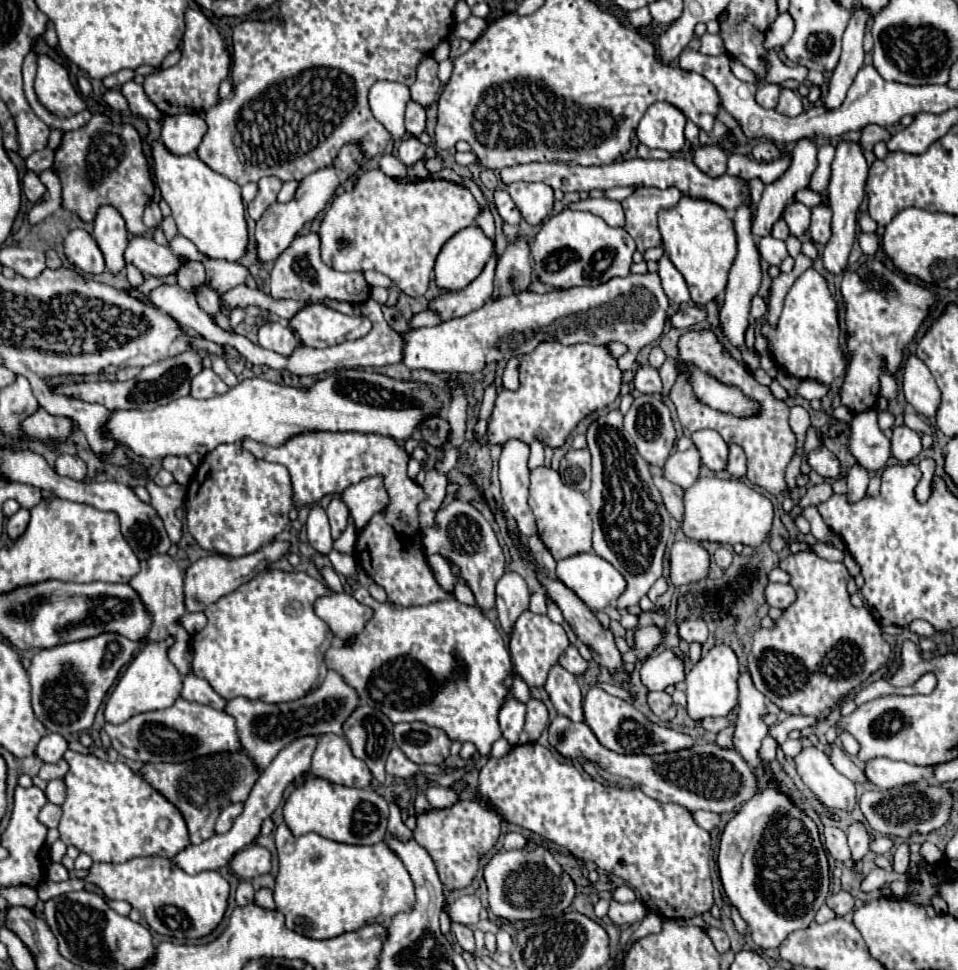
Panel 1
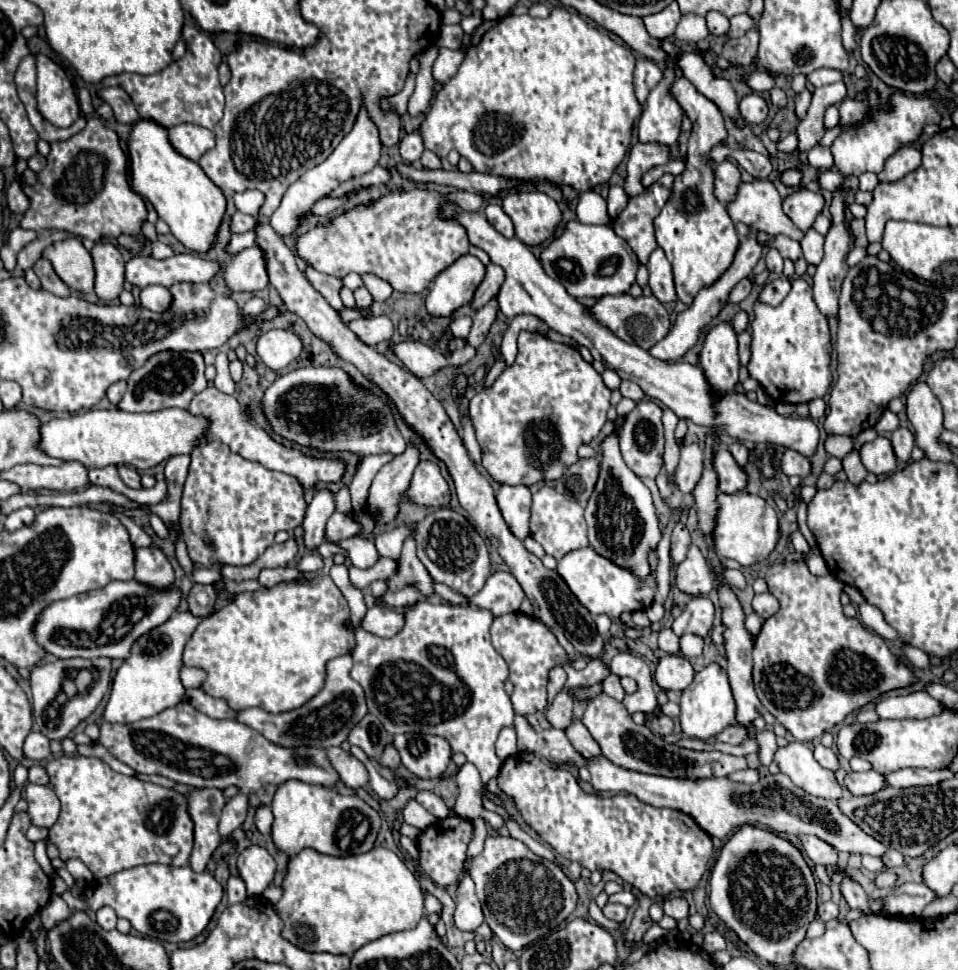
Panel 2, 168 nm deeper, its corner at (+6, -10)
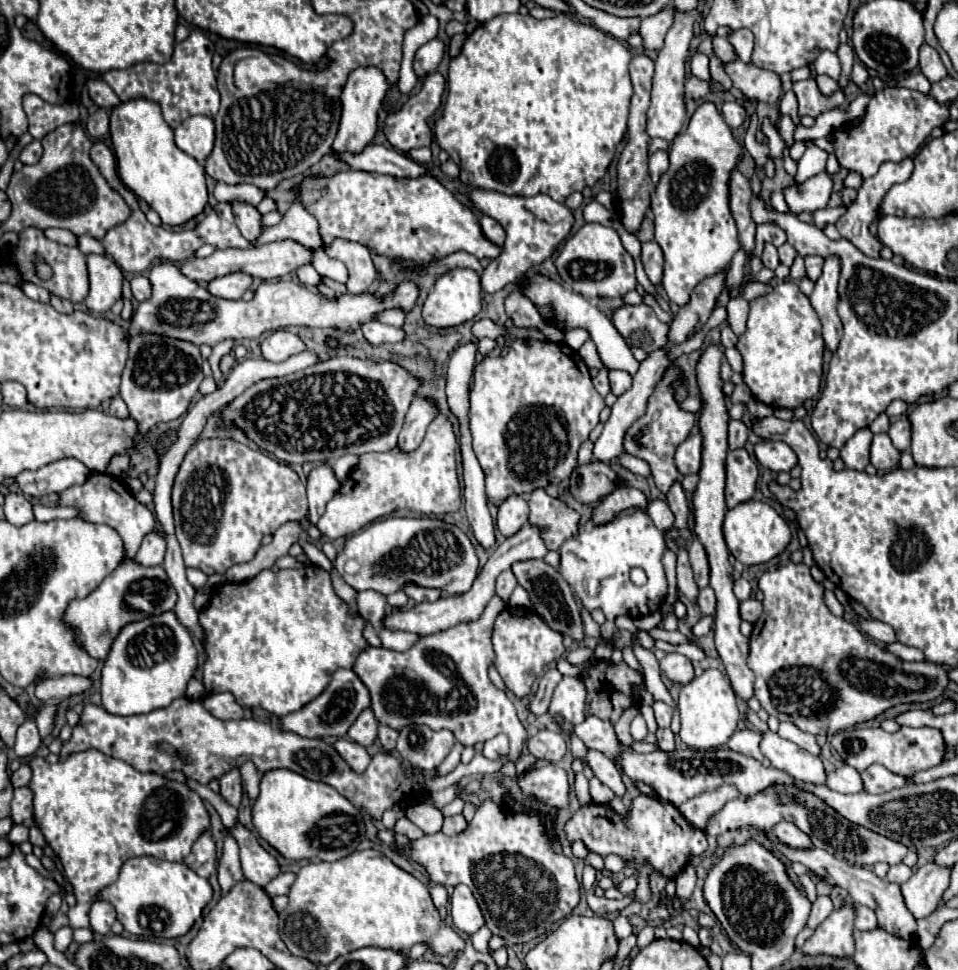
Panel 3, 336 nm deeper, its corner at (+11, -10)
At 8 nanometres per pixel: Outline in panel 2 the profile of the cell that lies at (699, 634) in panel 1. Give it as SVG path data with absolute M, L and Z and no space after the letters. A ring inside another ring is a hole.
M694 597L680 613L680 617L674 619L672 631L676 635L684 633L696 633L706 637L712 629L714 621L714 603L708 597Z

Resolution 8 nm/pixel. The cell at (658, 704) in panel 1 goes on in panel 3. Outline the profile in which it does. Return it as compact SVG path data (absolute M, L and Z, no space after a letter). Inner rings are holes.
M657 729L657 745L663 751L673 751L675 749L675 741L673 741L673 731L671 729Z

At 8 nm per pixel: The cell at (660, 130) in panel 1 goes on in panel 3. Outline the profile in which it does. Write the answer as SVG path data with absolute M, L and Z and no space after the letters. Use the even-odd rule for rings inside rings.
M697 11L691 13L675 13L675 23L667 31L665 45L657 55L655 61L655 75L653 75L653 89L651 89L651 107L647 111L647 135L661 137L665 141L673 141L683 127L685 121L685 61L689 59L689 45L693 39L693 23L697 19Z

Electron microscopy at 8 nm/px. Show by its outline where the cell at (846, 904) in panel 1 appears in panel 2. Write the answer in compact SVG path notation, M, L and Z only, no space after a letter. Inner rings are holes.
M826 901L826 903L820 903L820 919L822 921L830 921L830 919L836 919L838 917L838 905L832 903L832 901Z

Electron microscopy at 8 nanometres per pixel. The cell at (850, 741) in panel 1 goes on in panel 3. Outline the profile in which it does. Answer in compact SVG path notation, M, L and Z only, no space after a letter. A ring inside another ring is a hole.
M877 763L867 767L865 771L861 771L861 779L863 779L867 793L885 793L889 789L905 787L907 783L911 783L911 777L897 775L897 773L885 769L883 765L877 765Z

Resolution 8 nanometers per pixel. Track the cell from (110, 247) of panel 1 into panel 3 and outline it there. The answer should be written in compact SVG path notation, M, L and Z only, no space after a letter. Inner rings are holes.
M87 255L91 291L85 299L89 311L103 313L121 299L123 271L109 255Z

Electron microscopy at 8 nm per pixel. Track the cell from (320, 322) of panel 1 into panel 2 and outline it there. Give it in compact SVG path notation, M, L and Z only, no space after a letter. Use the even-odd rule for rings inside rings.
M388 317L358 319L358 321L352 321L348 327L370 347L376 347L382 341L390 341L394 333L394 325Z

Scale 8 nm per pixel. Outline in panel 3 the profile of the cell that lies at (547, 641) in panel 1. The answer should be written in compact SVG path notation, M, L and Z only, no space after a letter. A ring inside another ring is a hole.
M505 607L497 615L493 627L493 649L497 655L495 667L503 677L507 689L517 699L529 697L535 679L543 675L543 671L565 653L563 637L557 631L549 629L531 609L523 607Z

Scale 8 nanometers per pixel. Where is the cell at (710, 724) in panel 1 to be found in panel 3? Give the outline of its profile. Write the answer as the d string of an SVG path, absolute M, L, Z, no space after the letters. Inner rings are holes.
M737 729L729 741L727 741L727 747L731 751L737 751L741 755L747 755L747 757L753 757L757 761L763 761L763 755L759 751L759 743L761 743L761 735L753 729Z

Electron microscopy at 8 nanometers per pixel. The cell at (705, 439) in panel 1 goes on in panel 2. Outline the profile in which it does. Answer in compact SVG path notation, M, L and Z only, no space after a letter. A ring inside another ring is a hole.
M716 449L714 469L716 469L716 473L718 473L720 491L722 491L722 493L738 493L738 491L744 491L744 489L746 489L748 473L744 471L744 467L740 467L740 465L736 463L736 459L732 457L730 451L726 451L726 449Z

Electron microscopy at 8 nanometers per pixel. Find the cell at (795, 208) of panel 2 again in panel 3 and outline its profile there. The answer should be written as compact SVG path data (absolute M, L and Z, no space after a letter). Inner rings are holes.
M819 173L805 183L795 183L783 189L783 197L793 215L799 213L815 213L817 209L825 209L831 195L831 177L827 173Z

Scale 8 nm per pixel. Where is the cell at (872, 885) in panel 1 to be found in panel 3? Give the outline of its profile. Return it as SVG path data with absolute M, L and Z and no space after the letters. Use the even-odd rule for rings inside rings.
M899 863L899 865L893 865L893 867L889 869L889 873L887 873L887 881L901 885L901 883L905 883L911 875L913 875L913 871L911 871L907 865Z

